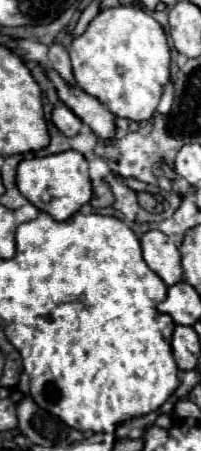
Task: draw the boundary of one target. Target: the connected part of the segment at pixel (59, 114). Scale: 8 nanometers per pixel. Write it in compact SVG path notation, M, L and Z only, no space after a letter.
M59 103L55 109L53 109L53 123L57 125L57 129L67 135L67 137L75 137L83 125L83 121L63 103Z

